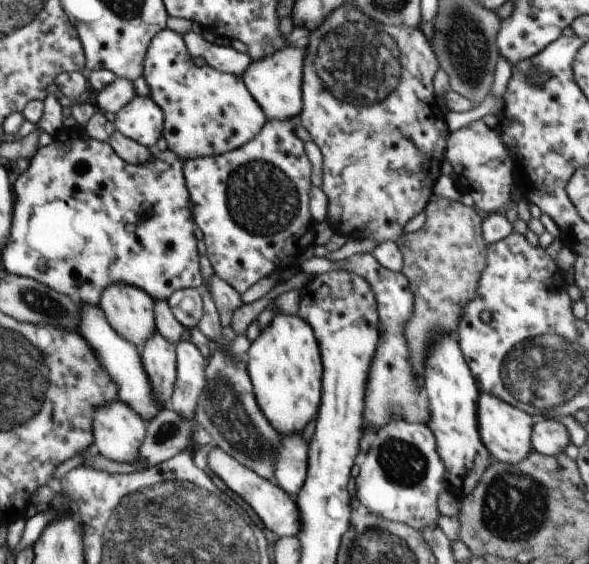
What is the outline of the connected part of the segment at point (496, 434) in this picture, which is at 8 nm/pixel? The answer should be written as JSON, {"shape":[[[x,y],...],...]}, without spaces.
{"shape":[[[480,393],[477,402],[477,421],[482,442],[489,453],[501,463],[518,464],[535,452],[532,444],[534,420],[526,411],[488,393]]]}

